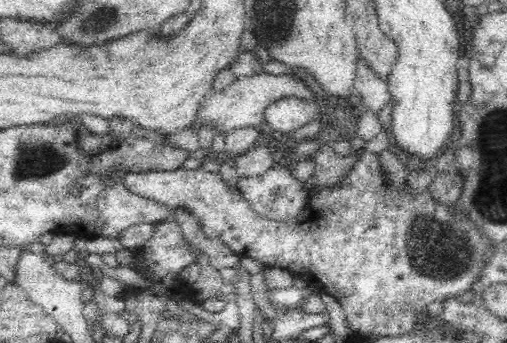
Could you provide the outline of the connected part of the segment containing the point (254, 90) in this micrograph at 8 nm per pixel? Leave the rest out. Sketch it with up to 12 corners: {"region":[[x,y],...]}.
{"region":[[293,72],[238,78],[202,100],[218,133],[262,127],[265,108],[314,93]]}

